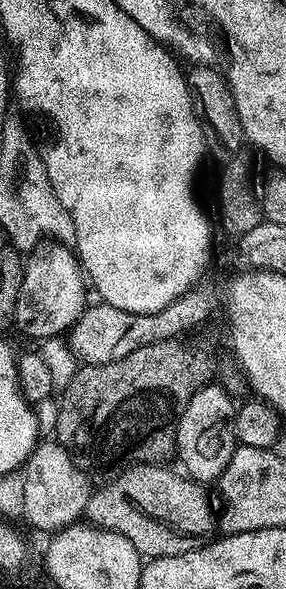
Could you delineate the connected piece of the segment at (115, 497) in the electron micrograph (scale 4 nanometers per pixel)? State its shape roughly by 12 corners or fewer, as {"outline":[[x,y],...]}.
{"outline":[[133,464],[93,491],[87,523],[144,558],[218,532],[197,481]]}

